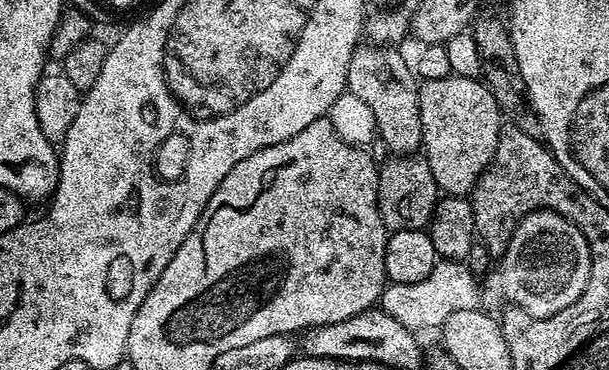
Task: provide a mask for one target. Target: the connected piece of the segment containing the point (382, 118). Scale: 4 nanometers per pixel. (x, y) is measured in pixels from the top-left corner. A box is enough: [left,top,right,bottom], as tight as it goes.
[346,44,422,156]

